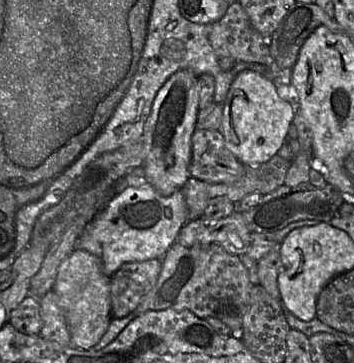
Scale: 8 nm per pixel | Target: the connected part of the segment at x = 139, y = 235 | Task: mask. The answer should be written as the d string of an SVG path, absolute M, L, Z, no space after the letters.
M147 182L139 187L129 186L109 199L86 226L75 248L98 257L104 274L111 278L124 263L154 258L162 261L187 221L188 209L181 189L163 196Z

